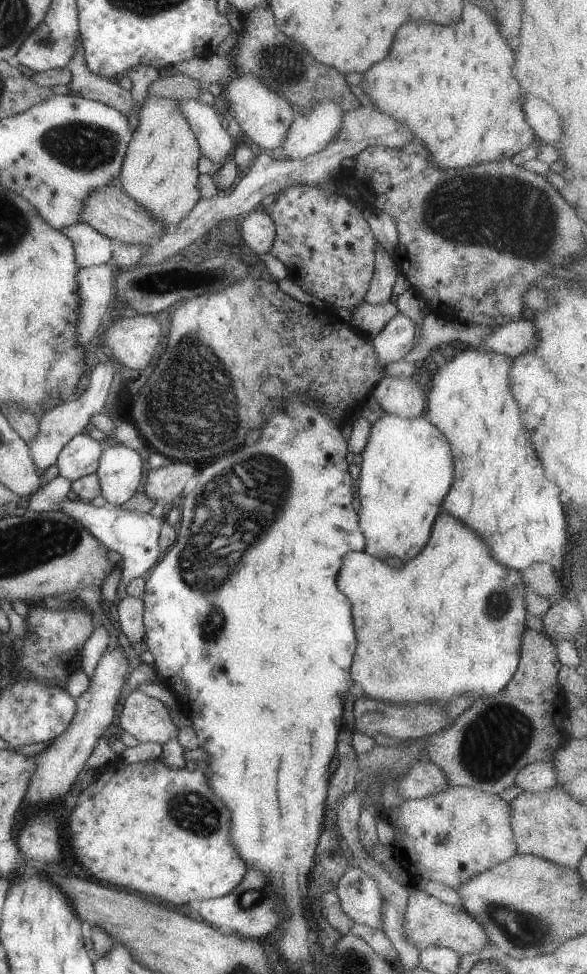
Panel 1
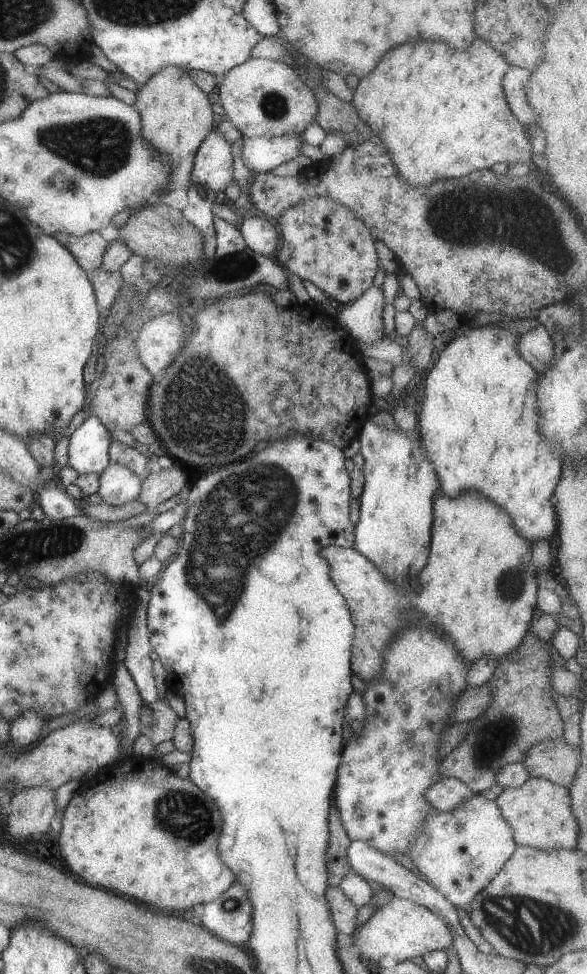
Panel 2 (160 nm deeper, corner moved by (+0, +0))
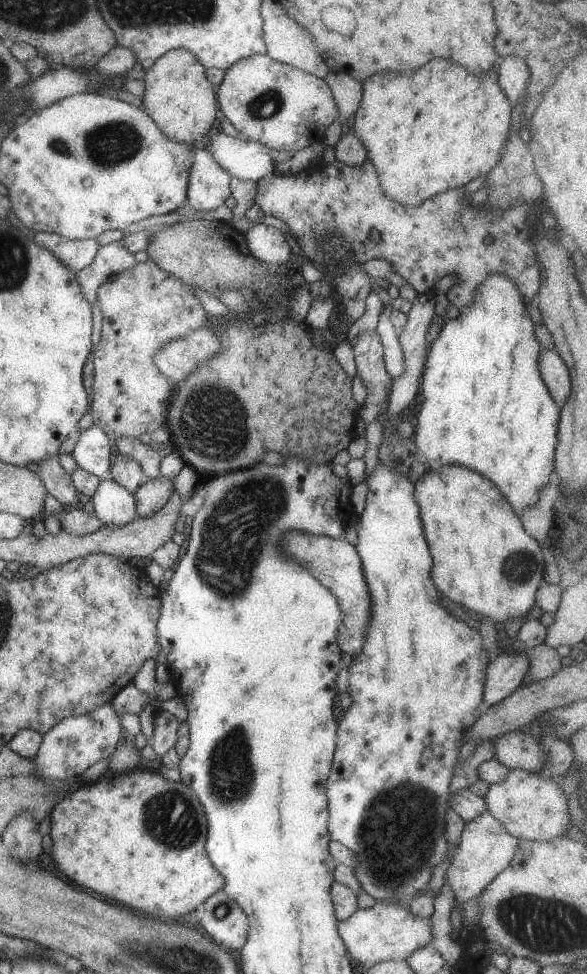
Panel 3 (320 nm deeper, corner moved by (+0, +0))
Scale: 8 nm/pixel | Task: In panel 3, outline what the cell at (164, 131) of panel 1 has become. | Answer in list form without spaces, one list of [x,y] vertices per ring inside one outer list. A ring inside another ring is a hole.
[[[171,49],[162,54],[144,75],[143,109],[165,136],[178,143],[193,146],[193,141],[207,133],[217,112],[216,94],[207,80],[205,67],[196,56],[183,49]]]

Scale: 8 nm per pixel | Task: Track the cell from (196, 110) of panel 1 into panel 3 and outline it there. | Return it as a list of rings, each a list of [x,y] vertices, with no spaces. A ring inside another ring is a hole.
[[[205,149],[193,153],[186,188],[186,204],[195,210],[213,210],[230,196],[230,176]]]

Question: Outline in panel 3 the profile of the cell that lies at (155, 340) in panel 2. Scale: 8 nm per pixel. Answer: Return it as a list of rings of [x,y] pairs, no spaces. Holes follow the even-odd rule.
[[[212,326],[199,327],[158,349],[153,357],[154,366],[174,385],[203,361],[209,360],[219,347],[220,342]]]

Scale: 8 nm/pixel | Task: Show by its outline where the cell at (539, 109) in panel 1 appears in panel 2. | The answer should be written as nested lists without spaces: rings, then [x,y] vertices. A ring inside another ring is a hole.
[[[509,65],[501,80],[501,87],[514,118],[523,127],[537,127],[539,125],[537,116],[524,98],[523,83],[527,80],[529,80],[529,72],[525,68]]]

